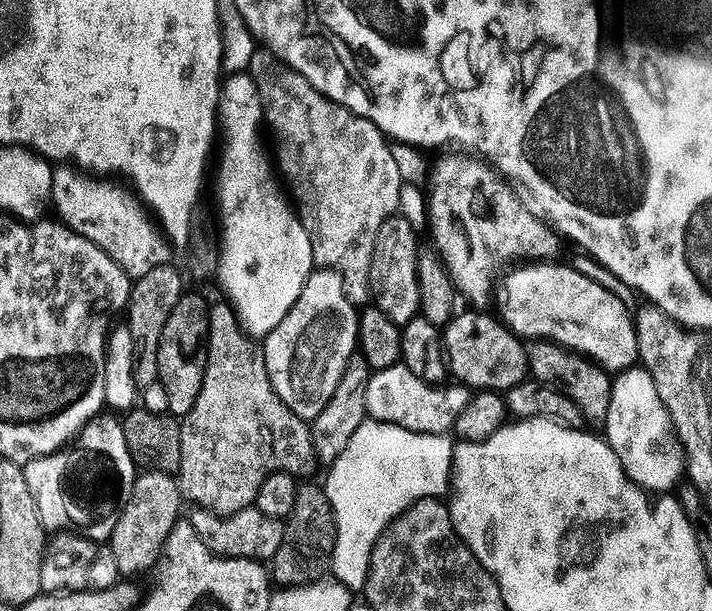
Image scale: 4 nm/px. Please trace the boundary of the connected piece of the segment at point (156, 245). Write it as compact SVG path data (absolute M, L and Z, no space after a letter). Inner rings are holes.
M60 166L52 173L54 186L52 187L52 201L54 210L60 214L59 219L68 227L72 228L82 238L90 238L94 246L106 250L114 262L130 278L139 278L150 274L150 270L169 267L173 263L173 245L169 243L168 237L158 227L157 221L150 215L149 209L127 187L119 188L119 183L108 178L97 178L86 171L77 170L72 166Z

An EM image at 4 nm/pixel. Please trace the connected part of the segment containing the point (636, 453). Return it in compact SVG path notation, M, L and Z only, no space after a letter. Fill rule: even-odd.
M643 367L630 368L613 379L606 439L630 479L645 492L672 494L681 487L688 470L684 444L676 433L670 410L666 410L666 402L658 394L658 386L654 386L654 378Z

